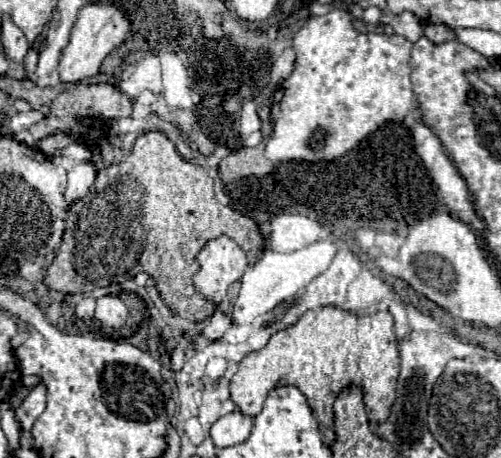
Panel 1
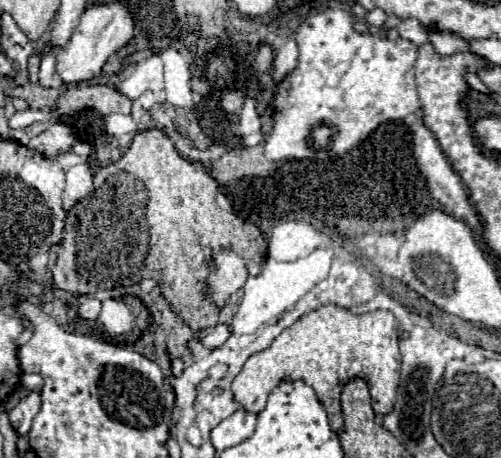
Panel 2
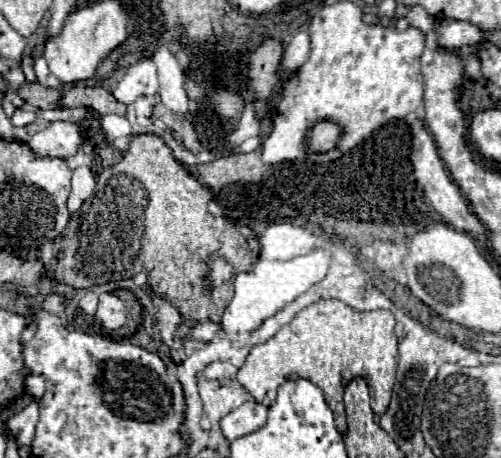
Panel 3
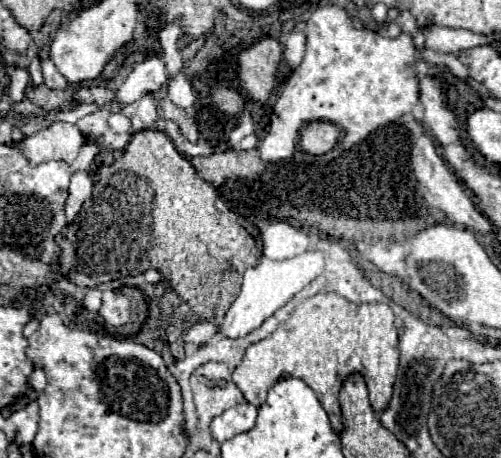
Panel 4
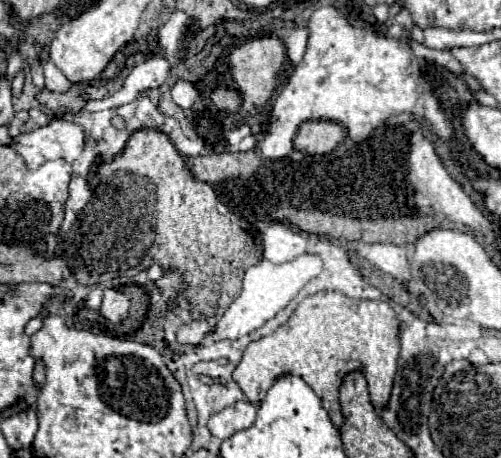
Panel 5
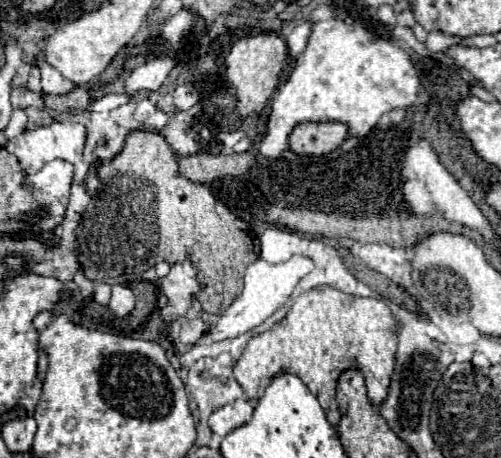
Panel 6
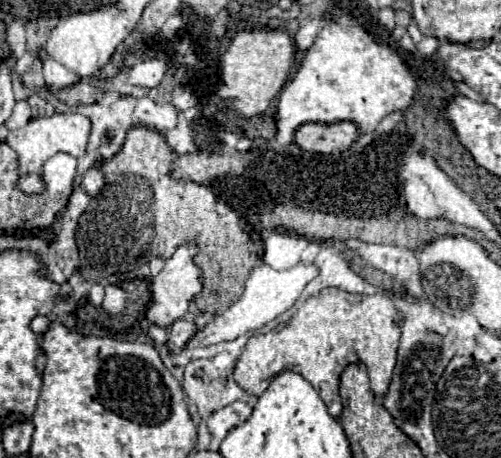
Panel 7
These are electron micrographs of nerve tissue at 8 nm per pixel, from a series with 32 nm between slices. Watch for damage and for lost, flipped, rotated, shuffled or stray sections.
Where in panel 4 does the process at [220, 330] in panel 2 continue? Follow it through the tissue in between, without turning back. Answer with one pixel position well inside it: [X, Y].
[200, 333]

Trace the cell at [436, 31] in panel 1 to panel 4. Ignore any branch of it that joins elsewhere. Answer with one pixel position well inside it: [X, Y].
[443, 41]

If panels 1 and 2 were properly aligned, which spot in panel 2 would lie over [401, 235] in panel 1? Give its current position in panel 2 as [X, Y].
[398, 233]

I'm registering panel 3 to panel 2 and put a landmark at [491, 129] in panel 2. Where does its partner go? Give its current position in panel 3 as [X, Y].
[491, 130]

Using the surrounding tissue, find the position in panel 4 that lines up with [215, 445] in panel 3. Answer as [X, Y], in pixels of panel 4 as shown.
[207, 449]

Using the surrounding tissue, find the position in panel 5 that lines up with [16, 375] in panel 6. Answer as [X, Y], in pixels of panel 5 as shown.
[14, 375]

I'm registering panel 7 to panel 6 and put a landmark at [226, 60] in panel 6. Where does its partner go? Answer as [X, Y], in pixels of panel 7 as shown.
[225, 60]

